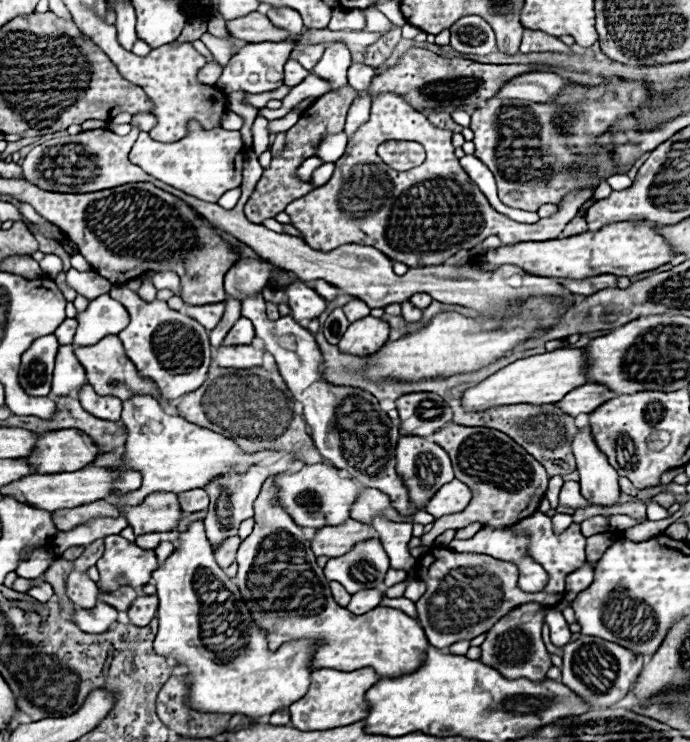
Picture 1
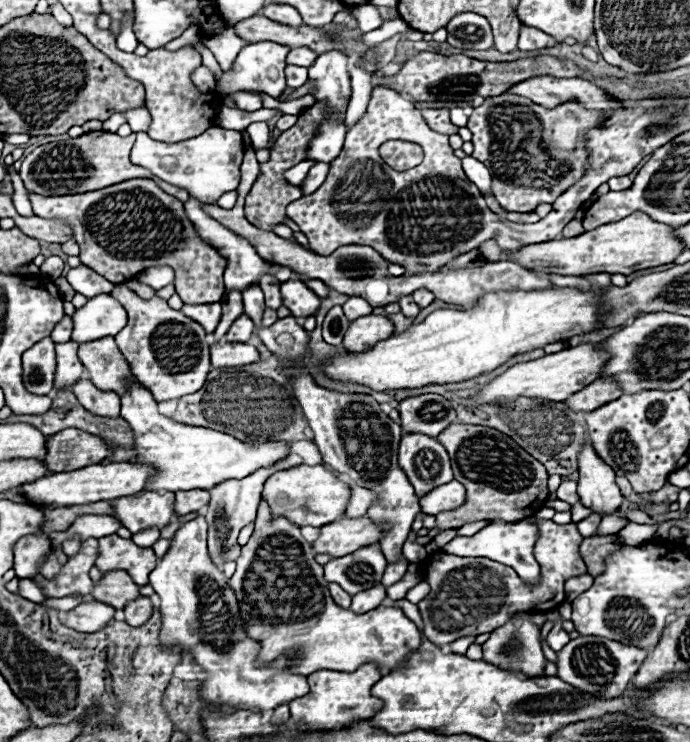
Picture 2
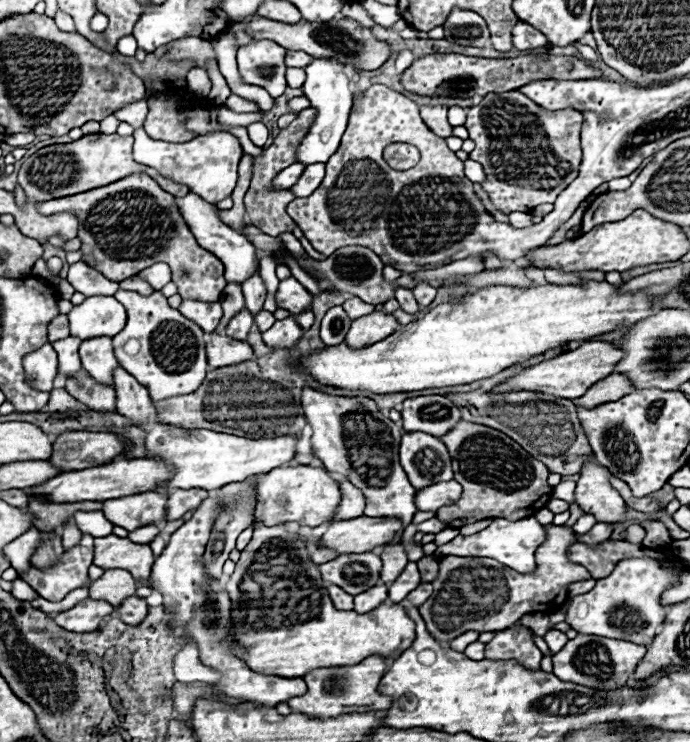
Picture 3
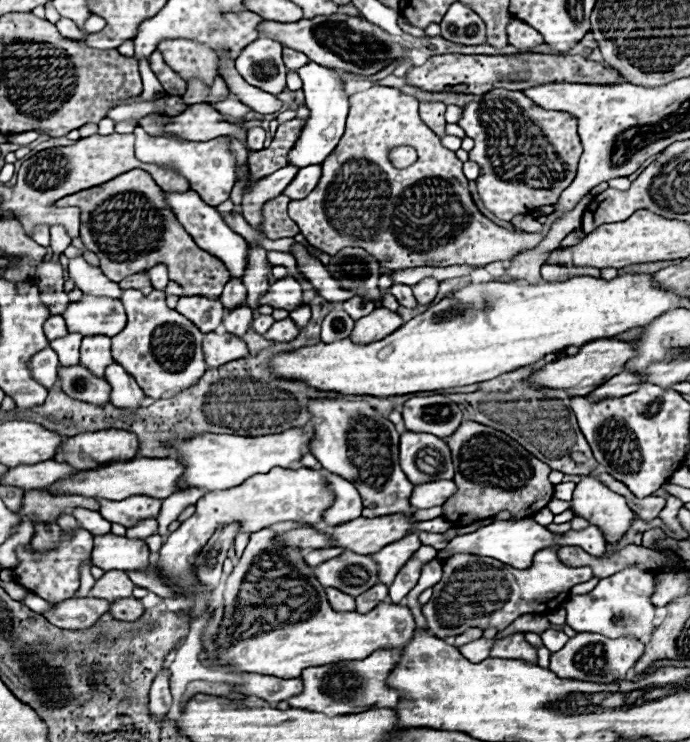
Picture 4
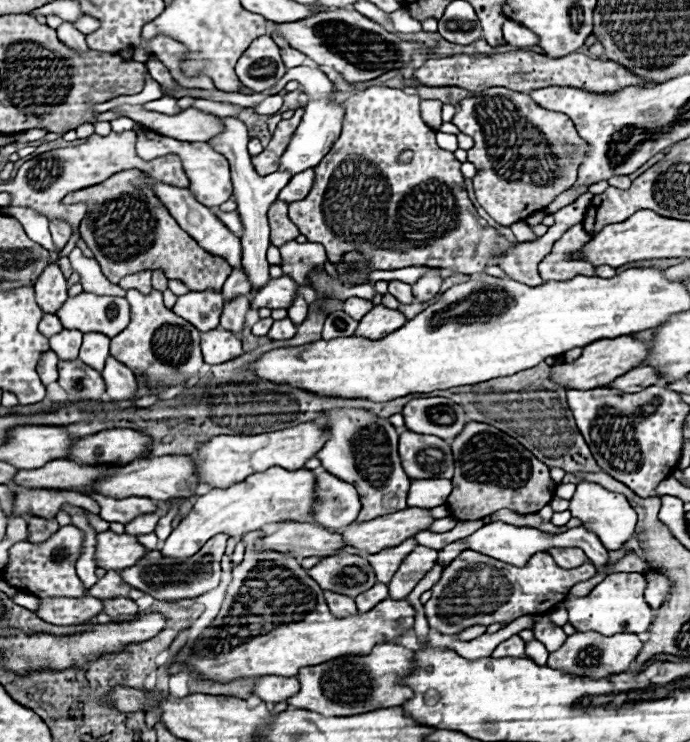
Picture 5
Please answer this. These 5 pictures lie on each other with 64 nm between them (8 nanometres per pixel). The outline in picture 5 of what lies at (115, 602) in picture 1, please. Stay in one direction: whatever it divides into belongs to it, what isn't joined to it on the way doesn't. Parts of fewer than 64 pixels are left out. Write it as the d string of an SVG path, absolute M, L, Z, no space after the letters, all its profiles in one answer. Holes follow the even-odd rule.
M108 570L104 578L100 578L90 590L88 594L94 596L94 598L120 598L120 596L128 596L130 592L130 586L118 576L118 572L114 570Z

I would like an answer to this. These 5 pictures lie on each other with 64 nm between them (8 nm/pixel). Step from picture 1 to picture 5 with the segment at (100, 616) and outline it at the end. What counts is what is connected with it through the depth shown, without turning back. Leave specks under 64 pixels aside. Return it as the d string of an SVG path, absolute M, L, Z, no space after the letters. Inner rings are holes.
M92 596L84 598L40 598L36 616L58 626L88 624L92 616L102 612L102 602Z

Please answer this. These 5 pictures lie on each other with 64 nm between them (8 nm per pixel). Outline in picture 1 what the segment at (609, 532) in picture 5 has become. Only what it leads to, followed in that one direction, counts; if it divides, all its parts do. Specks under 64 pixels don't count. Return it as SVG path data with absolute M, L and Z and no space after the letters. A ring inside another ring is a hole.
M580 430L572 440L572 450L578 462L582 496L592 506L614 506L620 498L618 474L598 450L590 430Z

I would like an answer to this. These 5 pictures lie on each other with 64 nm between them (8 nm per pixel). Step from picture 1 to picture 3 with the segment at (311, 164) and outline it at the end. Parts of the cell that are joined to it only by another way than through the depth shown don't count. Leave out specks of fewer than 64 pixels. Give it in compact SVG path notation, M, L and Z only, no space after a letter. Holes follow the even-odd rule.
M292 164L290 168L286 168L286 170L282 170L282 172L278 172L278 176L272 180L272 186L270 188L290 188L290 186L294 186L296 184L296 180L298 180L298 176L304 172L304 164Z

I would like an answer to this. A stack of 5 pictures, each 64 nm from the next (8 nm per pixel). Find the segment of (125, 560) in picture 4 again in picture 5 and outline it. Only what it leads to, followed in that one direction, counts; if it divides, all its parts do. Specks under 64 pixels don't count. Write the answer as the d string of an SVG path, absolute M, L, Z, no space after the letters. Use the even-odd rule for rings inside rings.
M106 530L96 536L96 564L104 570L124 570L136 564L144 554L146 548L136 542L136 536L116 534L112 530Z

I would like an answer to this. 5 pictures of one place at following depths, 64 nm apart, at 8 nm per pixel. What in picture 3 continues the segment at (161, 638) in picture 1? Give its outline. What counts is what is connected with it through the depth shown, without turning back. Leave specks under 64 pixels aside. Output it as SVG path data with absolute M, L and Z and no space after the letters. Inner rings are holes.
M204 498L196 508L194 516L170 536L170 542L166 544L164 552L156 558L152 566L150 580L154 590L162 592L166 608L176 604L174 610L170 610L172 628L182 626L188 638L196 638L196 644L200 648L200 660L222 674L222 680L216 684L216 688L230 698L240 698L244 702L260 702L264 706L276 706L294 696L302 696L306 692L306 682L300 678L280 678L280 676L266 676L266 674L252 672L240 658L230 654L232 642L226 638L230 626L228 624L230 614L214 612L214 604L220 592L214 592L216 588L212 588L212 580L206 578L204 564L202 564L204 546L212 532L214 520L218 520L220 512L222 506L216 498Z

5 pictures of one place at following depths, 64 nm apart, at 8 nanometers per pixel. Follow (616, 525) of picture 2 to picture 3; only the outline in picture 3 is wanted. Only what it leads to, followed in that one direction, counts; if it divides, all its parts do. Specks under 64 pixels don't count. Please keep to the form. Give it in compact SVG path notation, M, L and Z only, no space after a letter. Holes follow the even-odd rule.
M600 522L600 524L594 524L590 532L578 534L578 540L576 540L576 542L582 542L582 544L586 544L586 546L598 546L598 544L602 544L604 540L608 540L608 538L612 536L612 532L614 532L612 526Z

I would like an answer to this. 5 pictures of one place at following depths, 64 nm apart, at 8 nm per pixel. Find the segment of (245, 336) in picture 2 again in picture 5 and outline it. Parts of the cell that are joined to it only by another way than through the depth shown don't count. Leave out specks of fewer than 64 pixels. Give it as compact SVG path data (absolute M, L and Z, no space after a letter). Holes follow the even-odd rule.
M236 296L234 300L226 300L222 308L220 328L238 334L244 328L244 316L248 310L250 310L248 296Z

